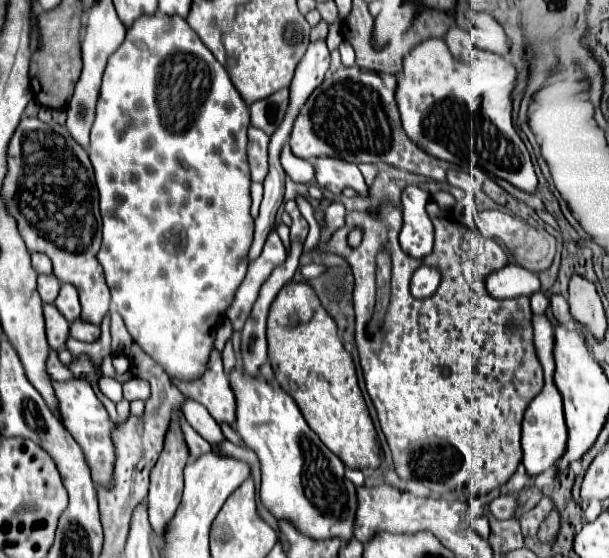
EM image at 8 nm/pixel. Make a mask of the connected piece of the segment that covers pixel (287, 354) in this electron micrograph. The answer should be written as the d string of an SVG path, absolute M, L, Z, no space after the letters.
M288 282L268 316L268 358L278 384L296 400L308 426L348 468L378 468L380 442L358 386L356 366L344 350L336 322L306 282Z

